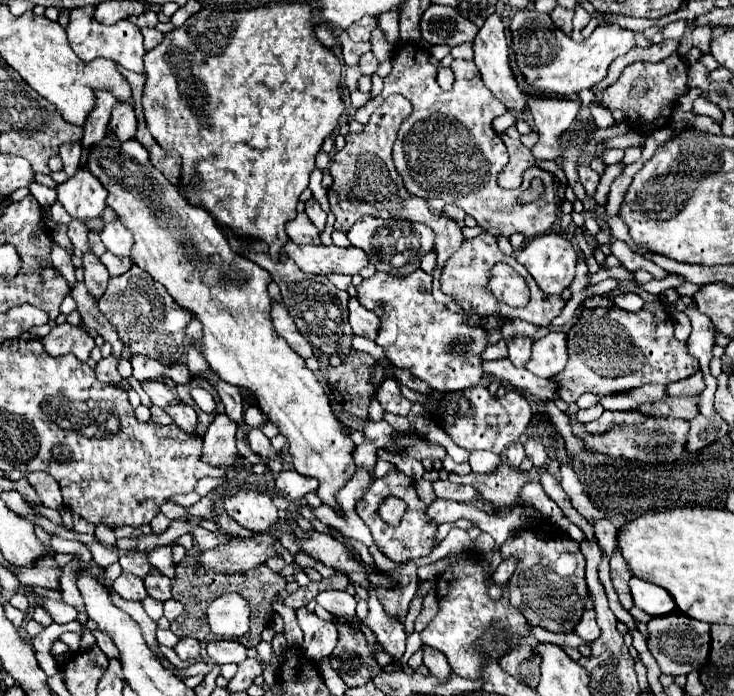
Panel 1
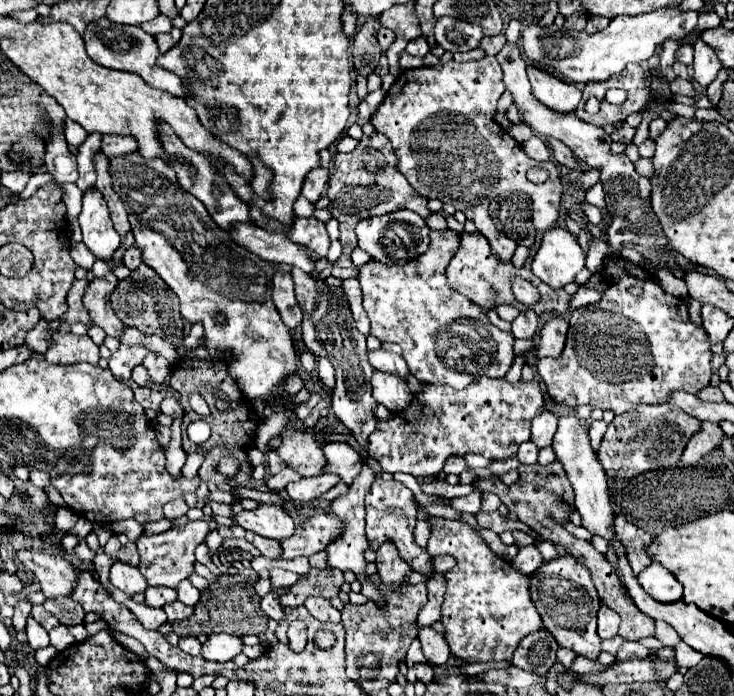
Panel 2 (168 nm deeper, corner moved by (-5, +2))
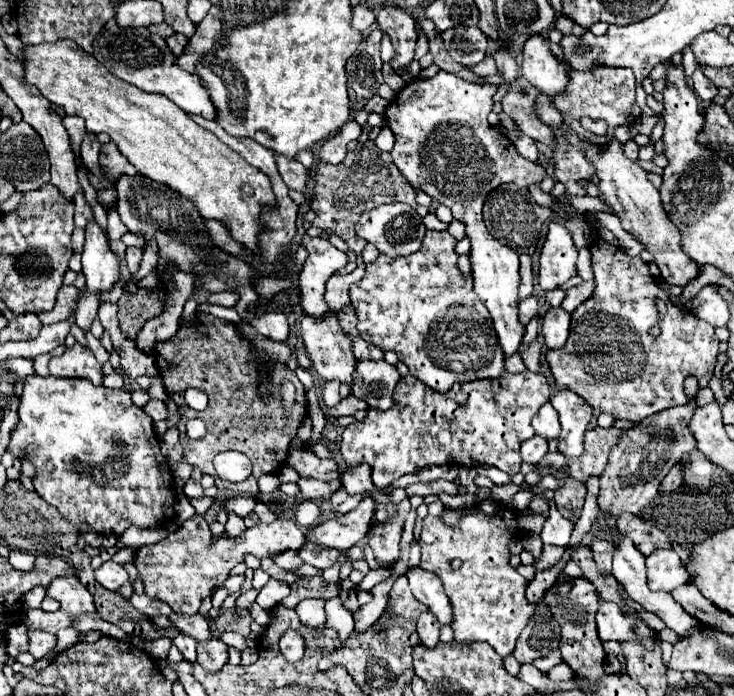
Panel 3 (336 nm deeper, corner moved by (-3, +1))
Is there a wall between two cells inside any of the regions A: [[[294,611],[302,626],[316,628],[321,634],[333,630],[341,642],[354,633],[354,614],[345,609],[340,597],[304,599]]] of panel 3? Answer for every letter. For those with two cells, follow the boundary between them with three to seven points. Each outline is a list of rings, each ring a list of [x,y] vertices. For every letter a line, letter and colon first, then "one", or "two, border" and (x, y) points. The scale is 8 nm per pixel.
A: two, border (325, 600), (323, 606), (325, 619), (317, 629)

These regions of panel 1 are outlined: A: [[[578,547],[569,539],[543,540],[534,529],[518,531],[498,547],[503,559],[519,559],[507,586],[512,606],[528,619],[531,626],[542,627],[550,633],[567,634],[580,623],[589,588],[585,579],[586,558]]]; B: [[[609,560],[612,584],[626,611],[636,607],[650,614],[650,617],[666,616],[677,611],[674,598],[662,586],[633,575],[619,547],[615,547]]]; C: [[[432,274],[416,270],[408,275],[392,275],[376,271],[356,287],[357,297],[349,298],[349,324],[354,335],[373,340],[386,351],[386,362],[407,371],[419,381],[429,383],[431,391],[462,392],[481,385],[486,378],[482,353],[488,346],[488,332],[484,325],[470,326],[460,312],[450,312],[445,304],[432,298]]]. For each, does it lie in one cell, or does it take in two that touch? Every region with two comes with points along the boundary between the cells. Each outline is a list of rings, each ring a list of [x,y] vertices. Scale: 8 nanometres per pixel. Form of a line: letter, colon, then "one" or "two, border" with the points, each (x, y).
A: one
B: two, border (632, 574), (628, 580), (628, 586), (634, 606)
C: two, border (357, 297), (358, 301), (378, 319), (375, 341)

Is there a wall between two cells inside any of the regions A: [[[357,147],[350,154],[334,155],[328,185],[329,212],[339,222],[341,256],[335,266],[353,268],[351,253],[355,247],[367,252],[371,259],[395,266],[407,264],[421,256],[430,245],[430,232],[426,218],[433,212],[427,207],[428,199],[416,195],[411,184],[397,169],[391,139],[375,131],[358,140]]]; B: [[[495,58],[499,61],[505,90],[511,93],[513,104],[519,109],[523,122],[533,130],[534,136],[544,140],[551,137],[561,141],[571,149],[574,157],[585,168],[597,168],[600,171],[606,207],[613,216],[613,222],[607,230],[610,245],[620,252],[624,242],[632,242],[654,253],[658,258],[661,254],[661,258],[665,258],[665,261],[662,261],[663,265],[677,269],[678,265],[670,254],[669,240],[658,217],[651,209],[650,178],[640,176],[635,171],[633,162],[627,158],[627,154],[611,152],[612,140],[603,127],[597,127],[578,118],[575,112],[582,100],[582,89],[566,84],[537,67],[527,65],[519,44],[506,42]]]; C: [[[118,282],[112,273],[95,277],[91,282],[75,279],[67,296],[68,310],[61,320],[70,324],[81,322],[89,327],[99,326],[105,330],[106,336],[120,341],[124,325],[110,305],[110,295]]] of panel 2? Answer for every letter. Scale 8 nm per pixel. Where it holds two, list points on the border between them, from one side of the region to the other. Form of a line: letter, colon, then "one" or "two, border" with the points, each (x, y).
A: two, border (424, 219), (411, 209), (405, 208), (367, 216), (354, 228), (358, 246)
B: two, border (528, 65), (525, 71), (530, 91), (533, 95), (541, 103), (559, 113), (574, 113)
C: two, border (89, 282), (84, 289), (82, 303), (94, 324)

